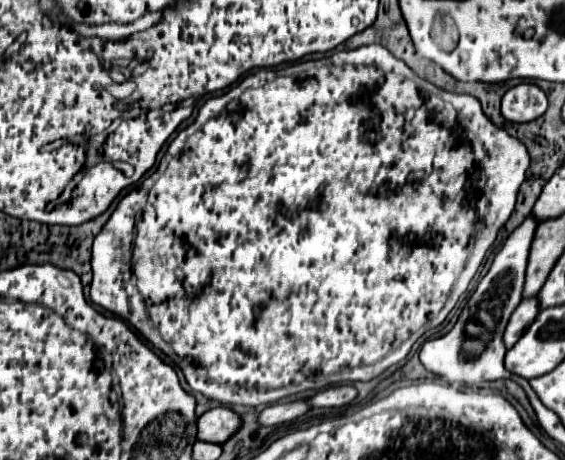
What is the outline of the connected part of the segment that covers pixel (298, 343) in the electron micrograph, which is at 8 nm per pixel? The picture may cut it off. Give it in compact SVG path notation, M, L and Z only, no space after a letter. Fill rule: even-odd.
M364 45L364 47L352 49L352 51L334 53L330 57L318 59L318 61L286 65L286 67L282 67L278 71L262 69L262 71L242 79L228 93L224 93L220 97L208 99L200 107L198 117L194 119L194 123L188 125L186 129L182 129L176 135L176 139L170 143L170 147L164 153L158 169L148 179L144 179L138 187L134 187L124 199L120 199L118 207L114 209L114 213L108 219L108 223L102 227L102 231L96 235L96 239L94 239L92 244L93 278L92 285L90 285L90 299L92 299L94 305L100 305L102 309L106 309L106 311L122 317L124 321L128 321L154 347L158 347L165 355L172 357L174 363L182 369L182 373L186 377L186 383L190 385L192 391L198 391L204 397L214 399L214 401L224 403L224 405L258 407L258 405L274 403L274 401L278 401L282 397L288 397L288 395L294 395L294 393L302 393L302 391L308 391L308 389L324 389L328 385L338 385L338 383L348 383L348 381L370 381L376 375L380 375L384 369L388 369L390 365L400 363L408 355L408 351L412 349L416 339L424 331L428 331L430 327L440 325L447 318L459 298L467 292L470 279L474 277L476 269L480 267L486 251L492 247L498 229L508 221L510 213L514 211L516 195L518 195L518 189L520 189L520 185L522 185L522 181L526 177L528 167L530 167L530 153L528 153L526 145L522 145L522 141L516 141L516 137L510 137L502 127L494 125L484 115L484 111L480 107L480 101L476 97L448 93L448 91L444 91L444 89L424 81L404 61L396 59L382 45Z

